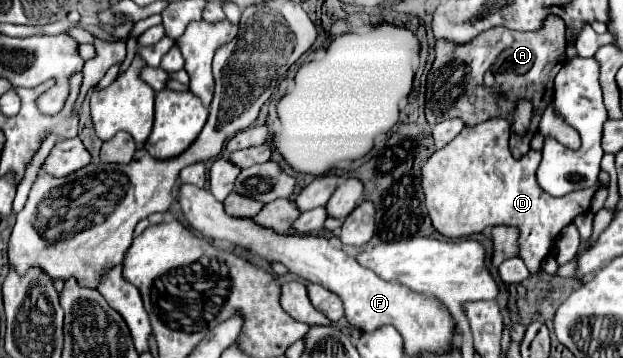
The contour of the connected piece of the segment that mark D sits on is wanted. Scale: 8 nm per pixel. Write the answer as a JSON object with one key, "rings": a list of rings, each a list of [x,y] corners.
{"rings":[[[496,117],[488,119],[476,127],[464,127],[462,133],[452,139],[448,145],[438,149],[422,167],[422,191],[426,199],[426,209],[432,219],[434,229],[448,239],[462,239],[474,233],[482,233],[486,227],[494,225],[510,225],[518,229],[518,257],[524,261],[532,275],[538,273],[542,261],[554,249],[562,227],[574,221],[576,215],[586,213],[591,207],[591,200],[598,189],[605,188],[600,181],[590,188],[572,191],[562,197],[552,197],[540,189],[536,183],[536,167],[540,163],[540,151],[528,151],[522,159],[514,159],[508,149],[510,139],[510,123],[508,119]]]}

